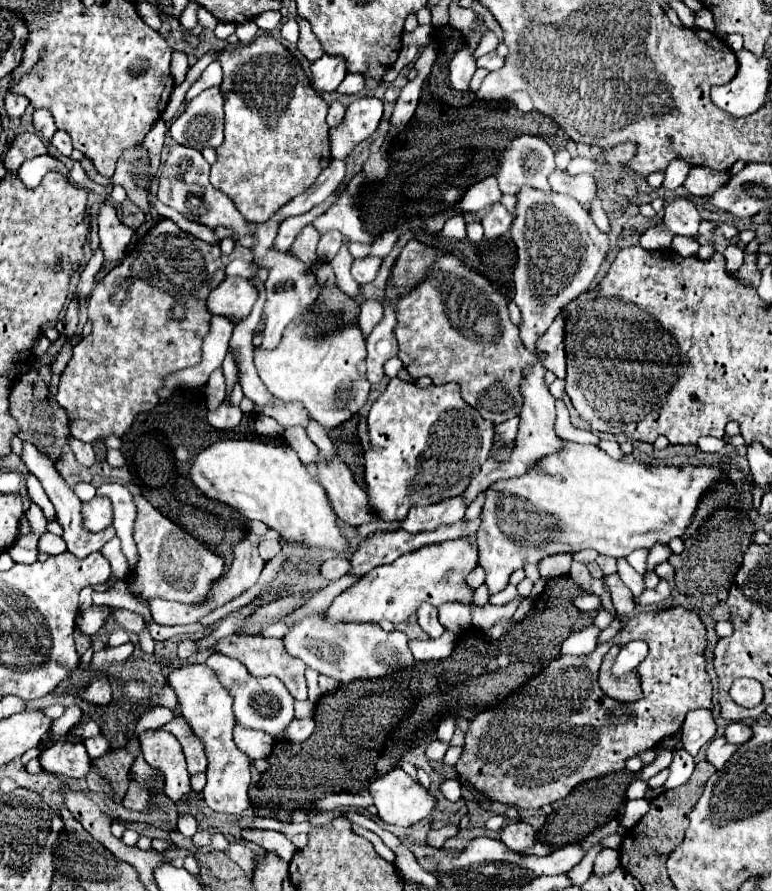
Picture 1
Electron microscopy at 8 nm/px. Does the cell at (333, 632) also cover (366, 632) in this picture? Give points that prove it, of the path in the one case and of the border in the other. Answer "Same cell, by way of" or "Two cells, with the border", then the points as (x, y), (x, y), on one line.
Same cell, by way of (349, 631)

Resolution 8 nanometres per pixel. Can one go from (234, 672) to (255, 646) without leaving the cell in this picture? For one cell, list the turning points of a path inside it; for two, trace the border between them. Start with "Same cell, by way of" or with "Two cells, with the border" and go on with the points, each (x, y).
Two cells, with the border (214, 652), (218, 651), (223, 655), (227, 655), (227, 657), (238, 659), (238, 662), (243, 663), (246, 670), (255, 677), (276, 675), (296, 700)

